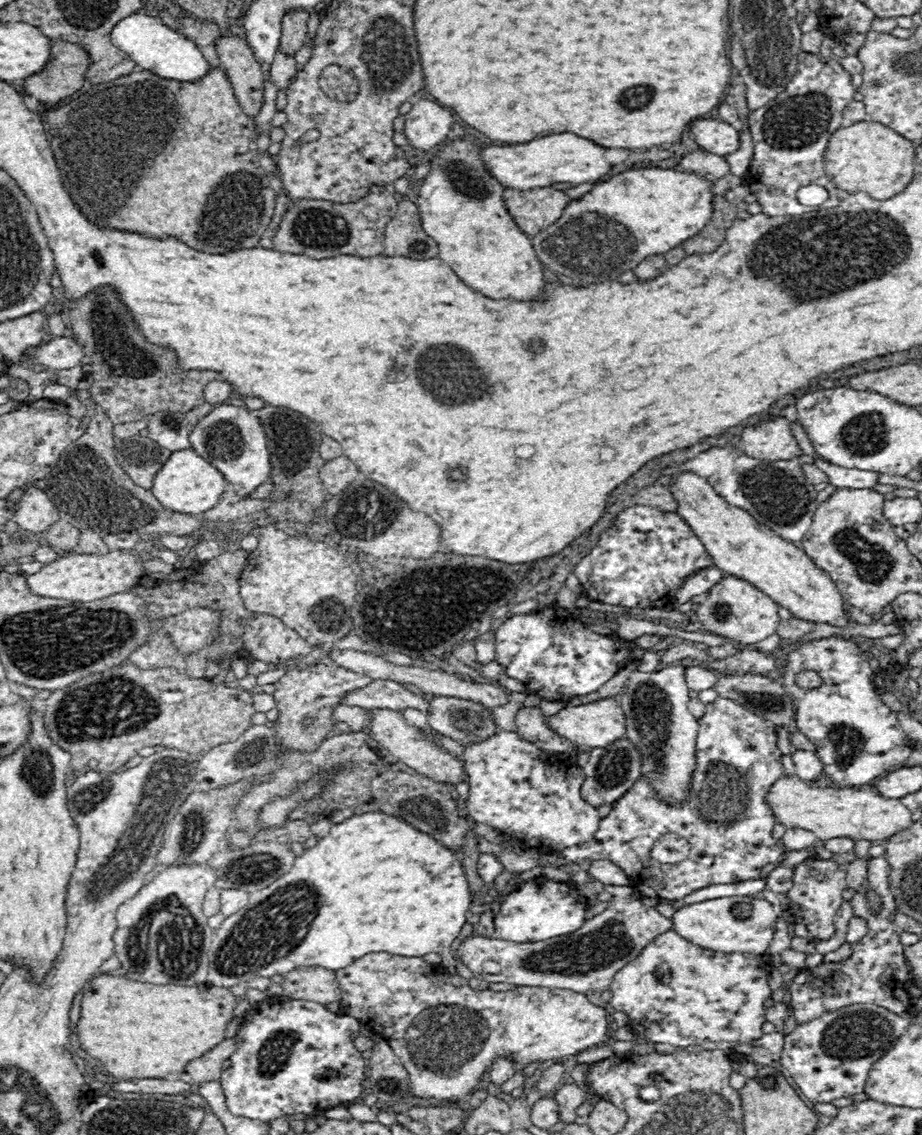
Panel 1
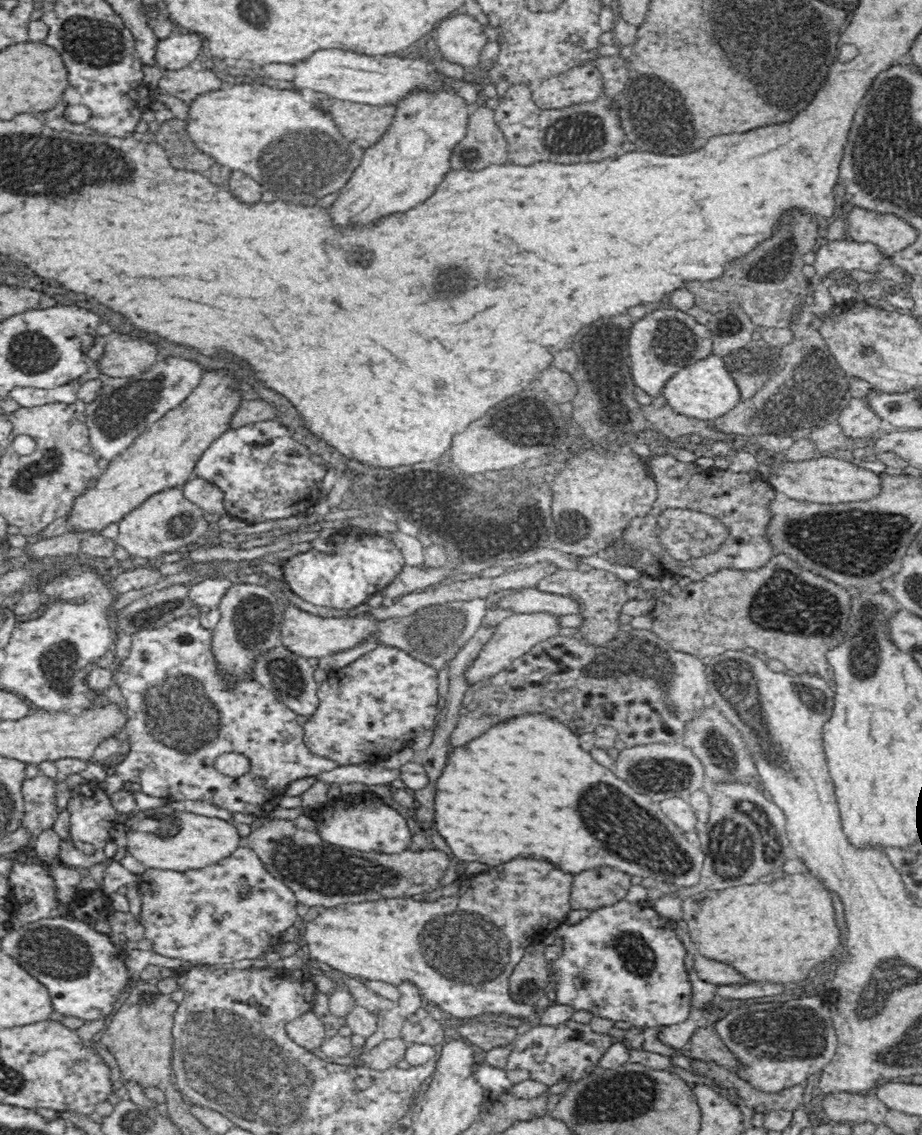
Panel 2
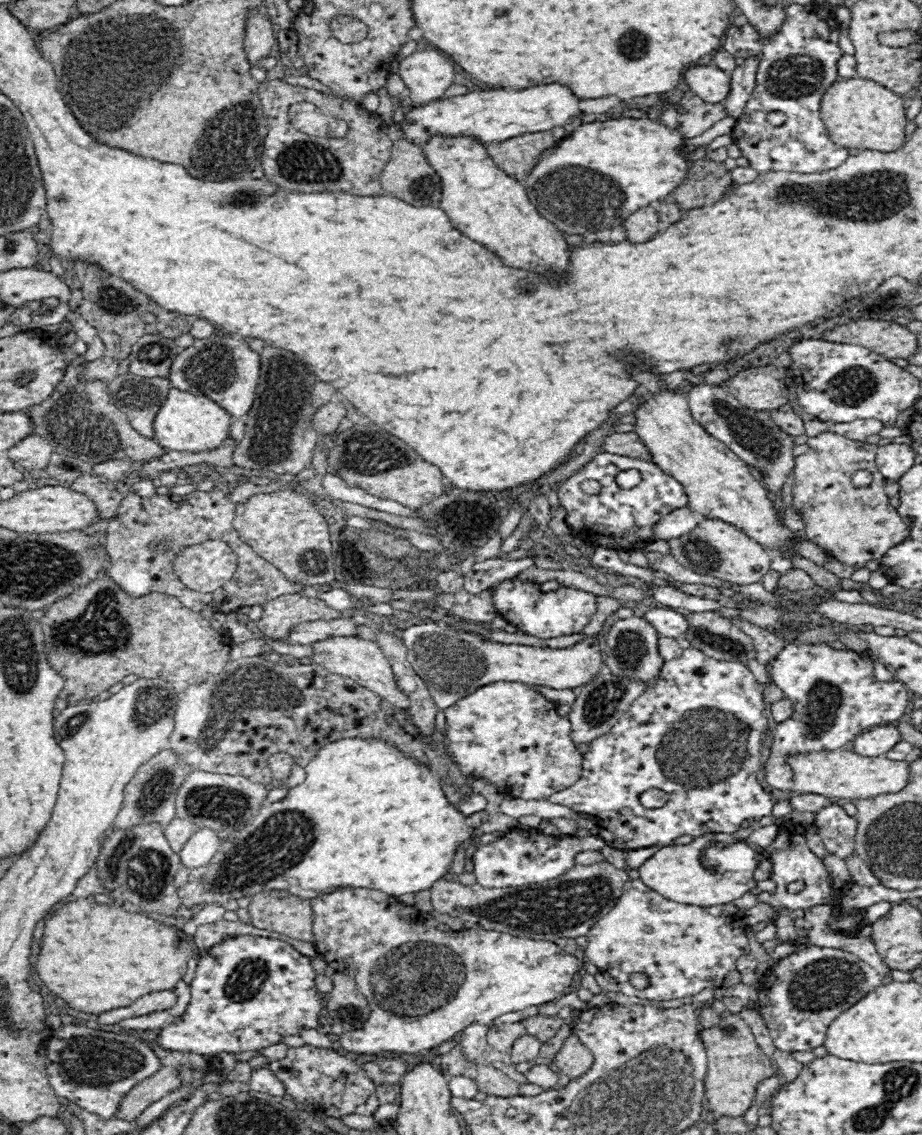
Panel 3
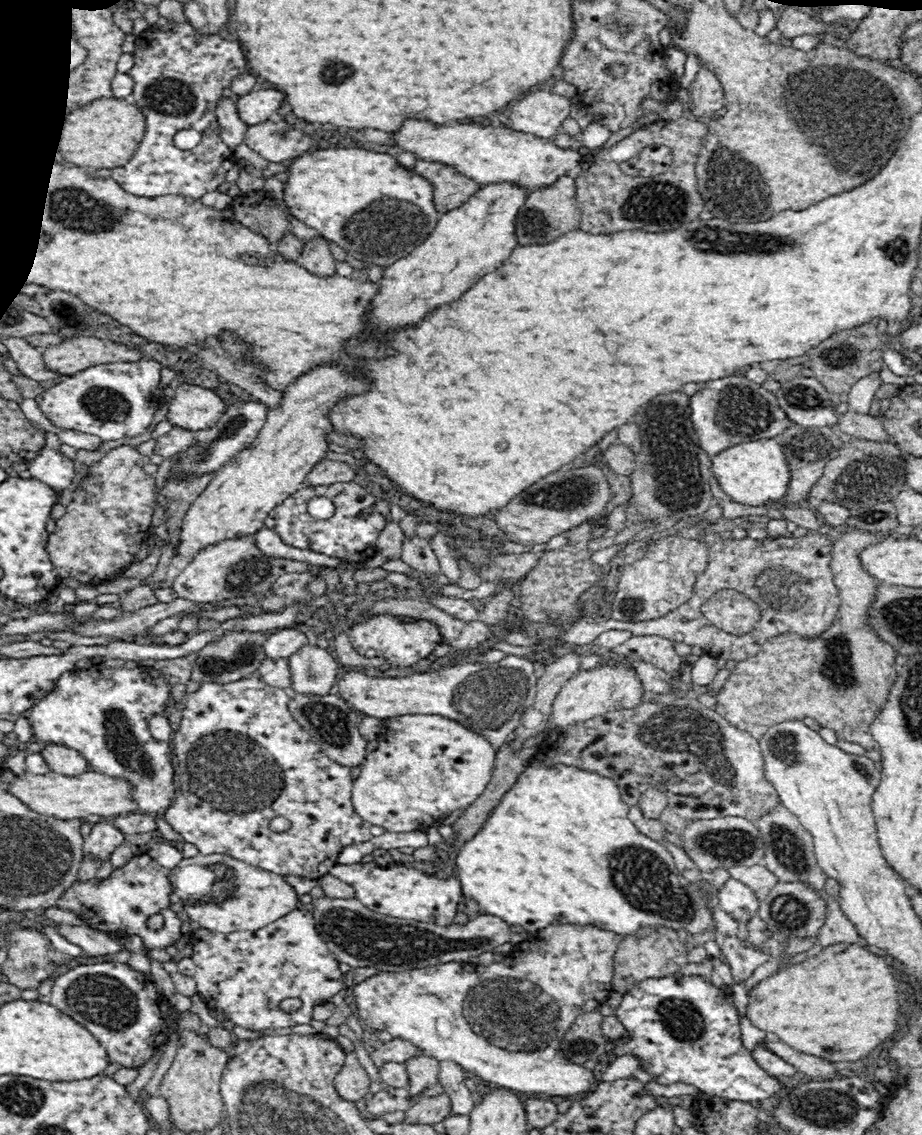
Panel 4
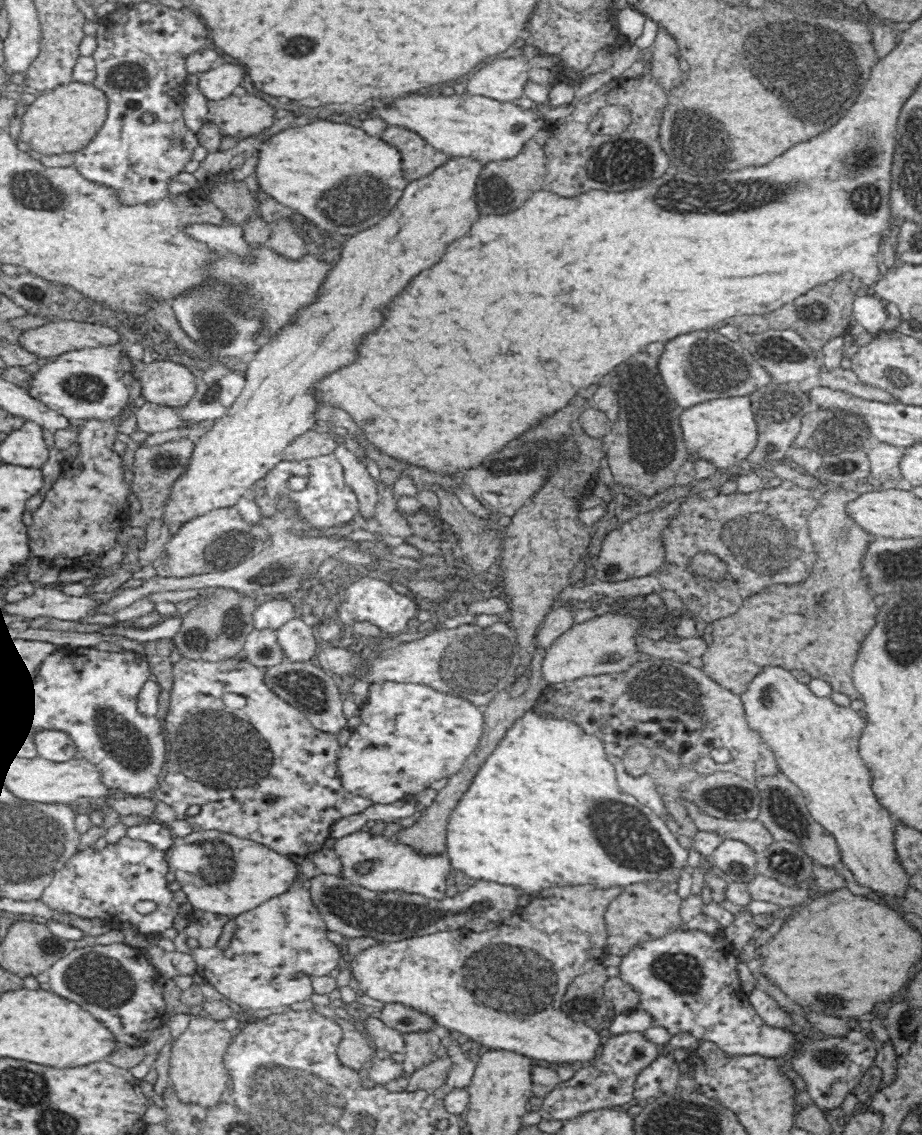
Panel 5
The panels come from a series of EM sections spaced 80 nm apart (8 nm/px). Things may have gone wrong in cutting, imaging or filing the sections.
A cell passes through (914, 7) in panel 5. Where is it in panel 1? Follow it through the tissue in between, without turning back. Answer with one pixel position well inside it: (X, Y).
(69, 69)

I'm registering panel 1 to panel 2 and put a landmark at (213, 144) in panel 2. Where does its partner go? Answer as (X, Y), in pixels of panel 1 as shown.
(676, 229)

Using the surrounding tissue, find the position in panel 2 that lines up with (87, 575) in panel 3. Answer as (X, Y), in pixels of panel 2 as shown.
(799, 547)

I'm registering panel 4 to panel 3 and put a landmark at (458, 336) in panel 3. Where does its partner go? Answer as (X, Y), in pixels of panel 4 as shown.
(494, 370)

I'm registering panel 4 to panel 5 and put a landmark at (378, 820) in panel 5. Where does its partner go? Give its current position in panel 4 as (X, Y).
(389, 850)

